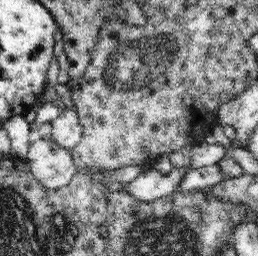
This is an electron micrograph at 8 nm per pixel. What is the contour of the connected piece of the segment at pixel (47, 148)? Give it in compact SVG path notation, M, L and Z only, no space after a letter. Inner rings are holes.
M34 136L26 157L32 174L48 190L68 186L78 172L71 150L58 145L52 138L45 140Z

